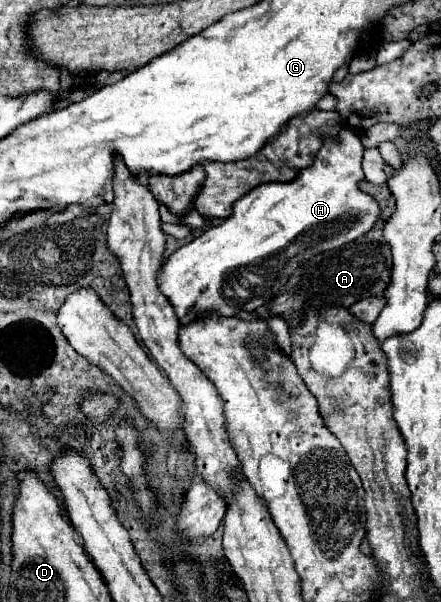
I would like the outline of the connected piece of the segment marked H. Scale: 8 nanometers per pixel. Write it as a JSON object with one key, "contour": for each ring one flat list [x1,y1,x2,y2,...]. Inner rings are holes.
{"contour":[[342,126,334,138,330,136,322,140,322,148,316,152,312,164,298,170,294,180,266,182,252,188,248,194,234,202,232,214,228,218,208,228,190,244,178,248,164,262,164,268,160,272,160,290,176,308,178,320,190,322,192,318,210,310,222,316,234,316,236,308,256,310,268,304,280,292,280,288,288,282,288,278,300,264,320,252,342,248,344,244,368,234,380,220,382,210,378,208,378,200,374,200,374,196,366,194,360,188,360,182,364,182,362,152,364,146,356,130,352,130,350,126]]}

